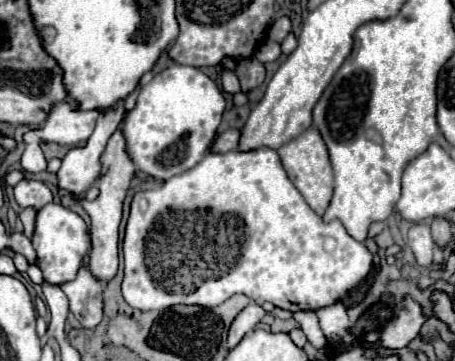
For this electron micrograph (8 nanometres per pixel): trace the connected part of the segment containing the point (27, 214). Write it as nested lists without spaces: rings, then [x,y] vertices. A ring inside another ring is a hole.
[[[23,208],[21,212],[19,212],[19,220],[23,222],[23,234],[27,236],[27,238],[31,238],[33,236],[33,228],[35,228],[35,208]]]

